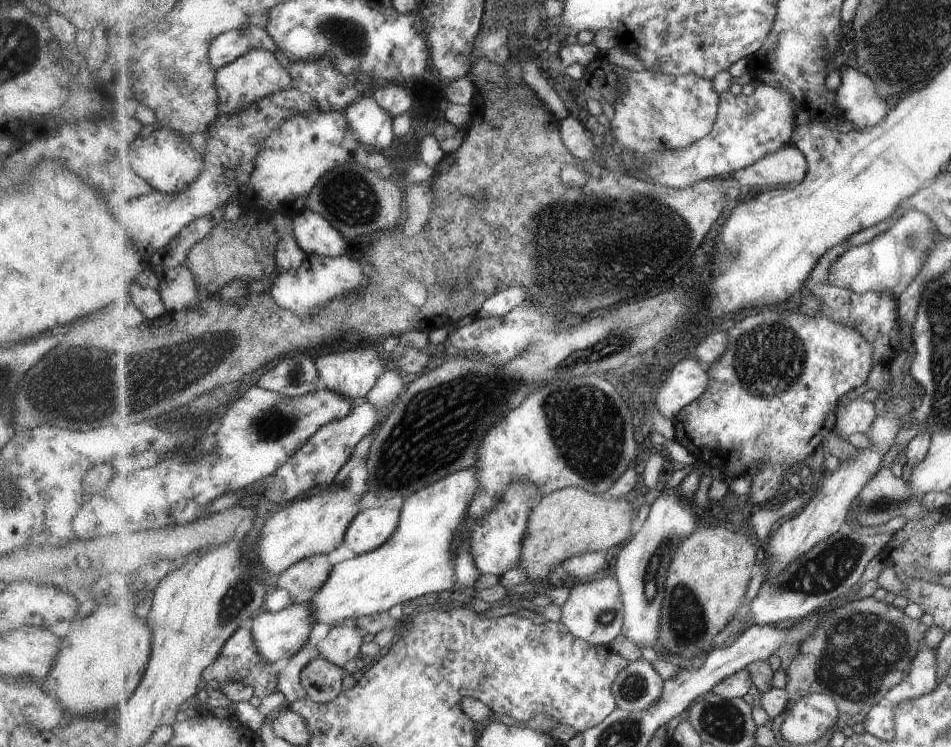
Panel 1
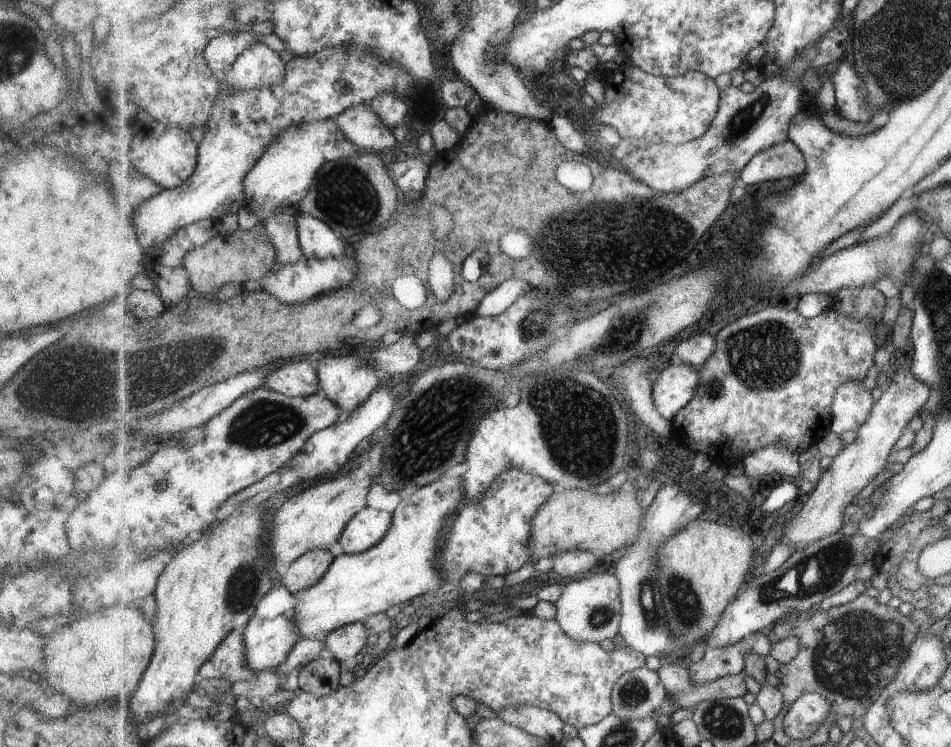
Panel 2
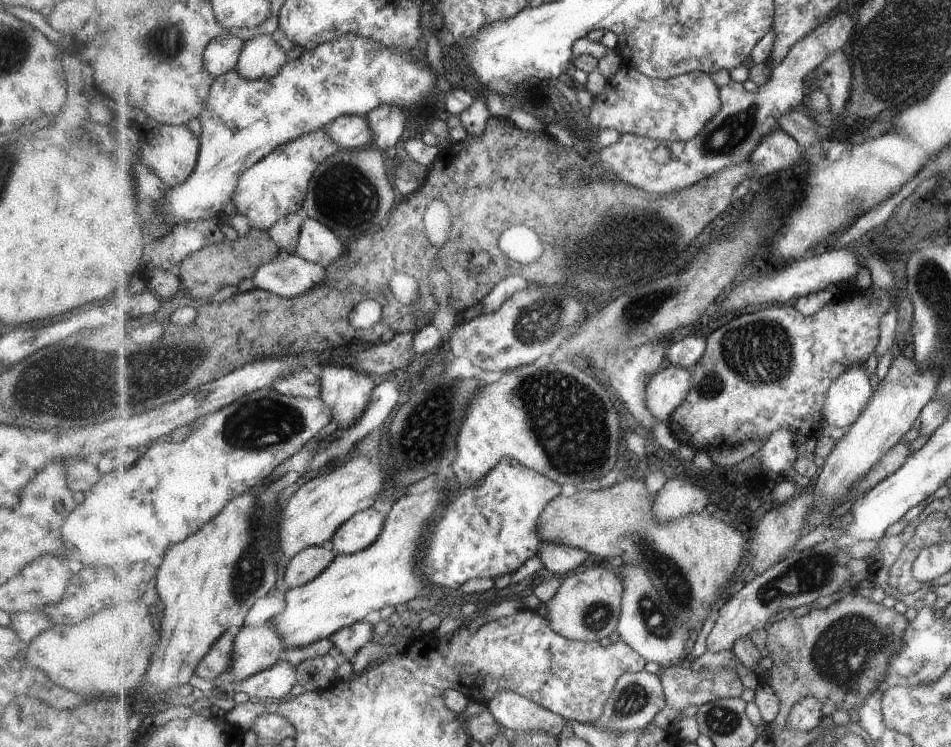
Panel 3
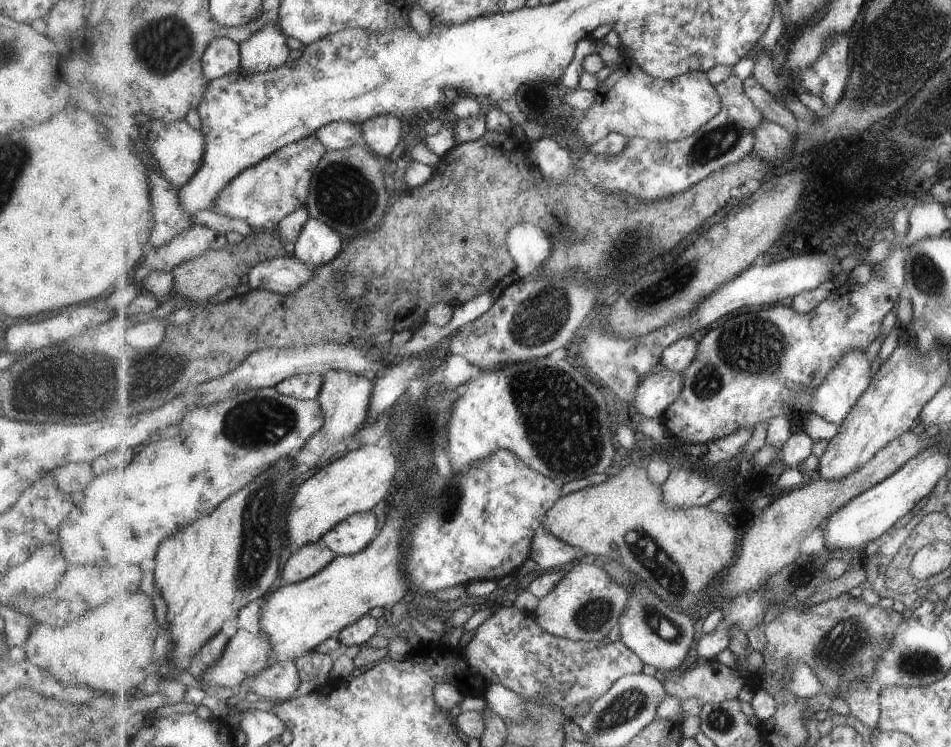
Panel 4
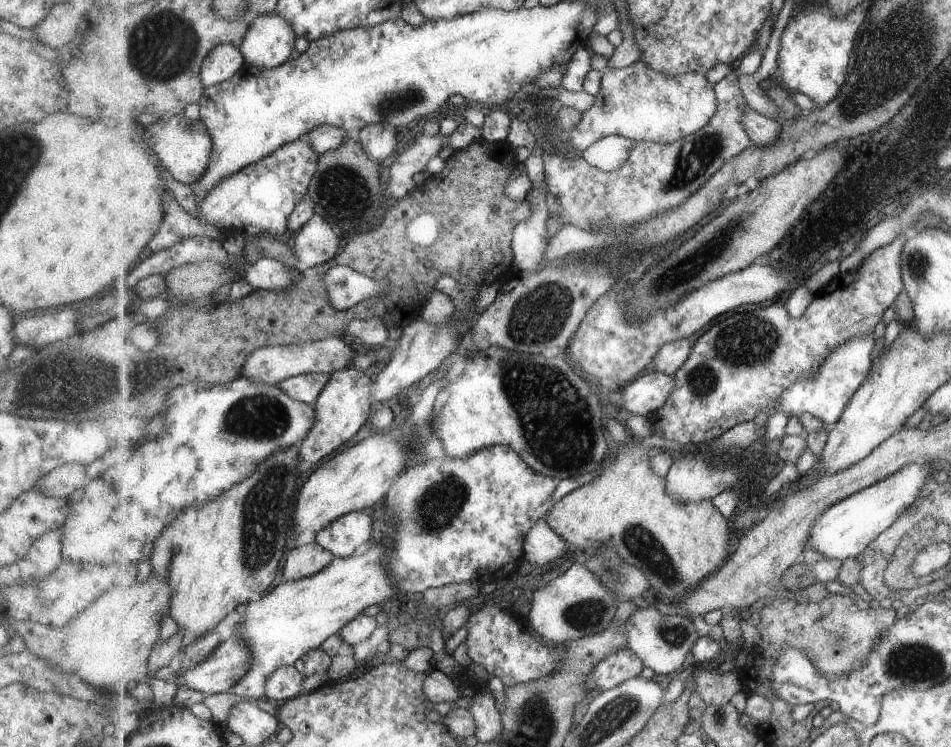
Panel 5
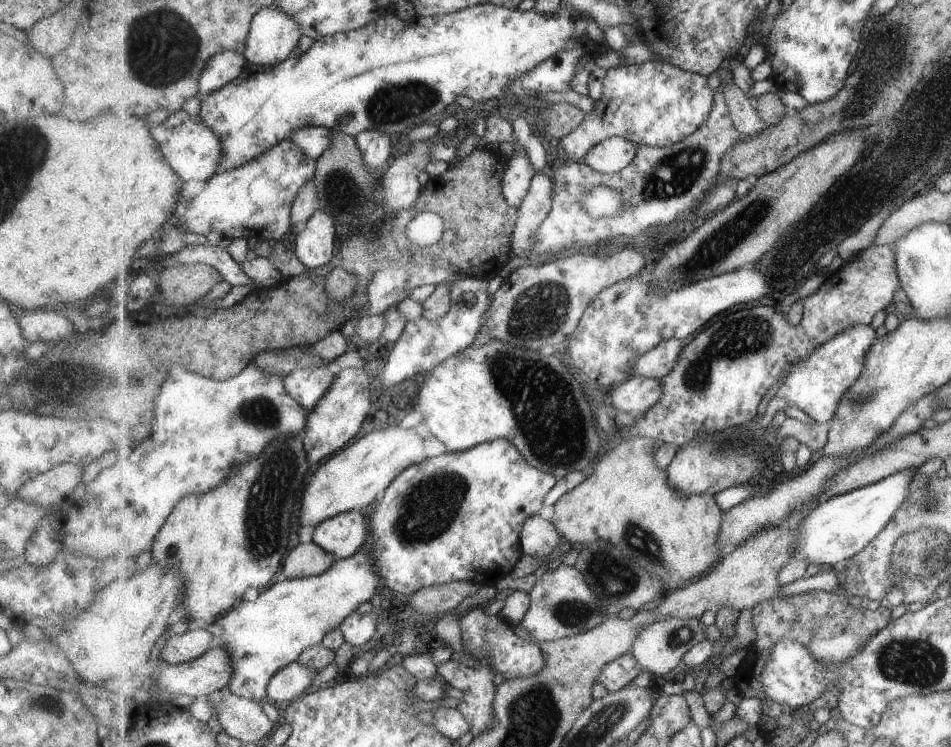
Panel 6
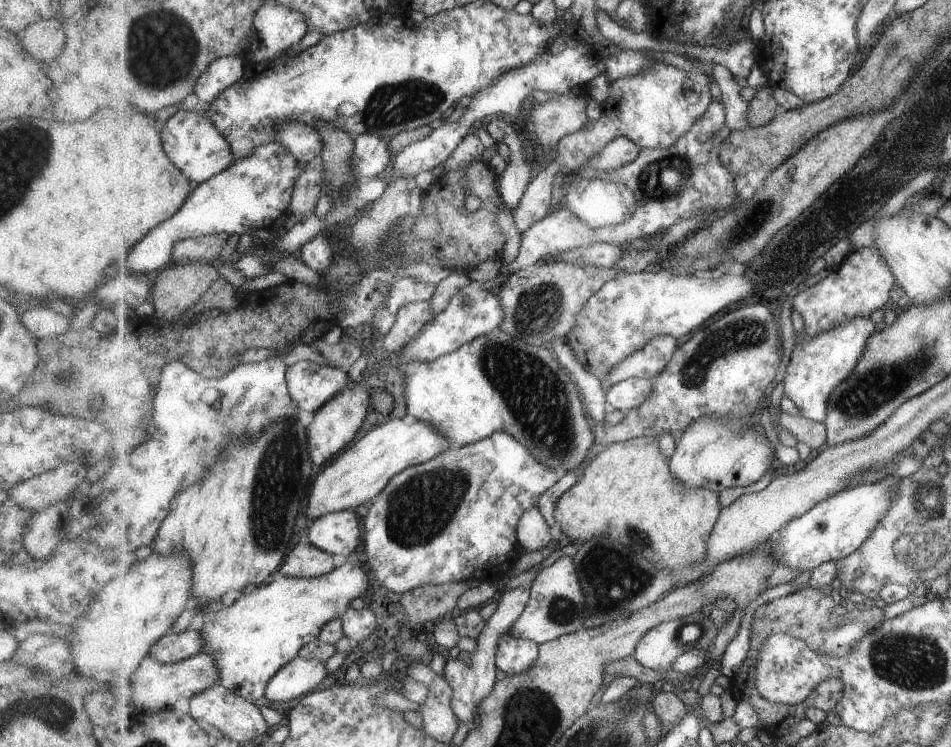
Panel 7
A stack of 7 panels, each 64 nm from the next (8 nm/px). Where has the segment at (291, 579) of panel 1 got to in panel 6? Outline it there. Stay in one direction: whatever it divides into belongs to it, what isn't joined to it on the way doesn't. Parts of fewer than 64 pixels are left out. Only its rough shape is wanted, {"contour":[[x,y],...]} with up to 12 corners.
{"contour":[[315,542],[297,544],[282,577],[327,572],[335,558]]}

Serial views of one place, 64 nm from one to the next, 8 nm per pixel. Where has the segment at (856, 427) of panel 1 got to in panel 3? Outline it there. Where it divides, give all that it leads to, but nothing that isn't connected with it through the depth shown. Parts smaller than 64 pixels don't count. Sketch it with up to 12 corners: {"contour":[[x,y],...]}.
{"contour":[[865,364],[827,390],[823,418],[845,432],[875,392]]}

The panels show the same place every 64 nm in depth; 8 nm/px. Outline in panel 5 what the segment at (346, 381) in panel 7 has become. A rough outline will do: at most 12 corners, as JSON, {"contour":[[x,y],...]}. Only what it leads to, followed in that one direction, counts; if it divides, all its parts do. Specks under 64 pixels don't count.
{"contour":[[331,373],[301,374],[278,386],[291,399],[315,406]]}

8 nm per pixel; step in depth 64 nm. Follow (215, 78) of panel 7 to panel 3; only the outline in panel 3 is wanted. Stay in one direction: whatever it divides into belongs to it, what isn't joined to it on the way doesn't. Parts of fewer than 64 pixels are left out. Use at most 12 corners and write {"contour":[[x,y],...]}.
{"contour":[[215,38],[204,54],[215,78],[235,71],[246,40]]}

